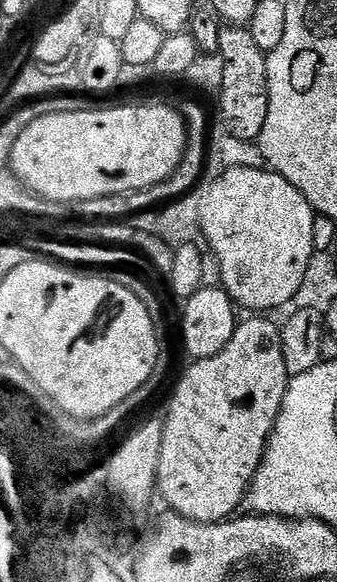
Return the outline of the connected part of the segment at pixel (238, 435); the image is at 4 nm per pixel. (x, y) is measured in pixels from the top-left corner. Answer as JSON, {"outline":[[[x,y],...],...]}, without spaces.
{"outline":[[[263,315],[248,316],[248,321],[236,324],[233,339],[225,343],[225,347],[217,355],[212,357],[200,357],[190,362],[191,366],[183,373],[183,378],[179,381],[179,386],[175,389],[175,394],[171,397],[171,406],[167,409],[167,417],[163,421],[163,438],[161,439],[161,463],[159,464],[159,480],[157,482],[158,492],[163,493],[163,497],[168,501],[170,508],[182,517],[187,517],[190,521],[200,521],[206,525],[214,525],[220,521],[226,521],[232,515],[240,512],[243,500],[247,497],[247,492],[251,486],[251,480],[255,477],[257,467],[263,462],[263,452],[267,449],[267,441],[271,437],[273,427],[277,423],[277,415],[281,411],[281,403],[285,399],[287,390],[287,368],[285,367],[285,355],[281,352],[280,326],[274,325]]]}

